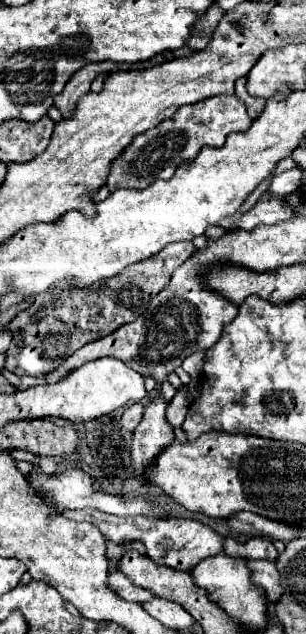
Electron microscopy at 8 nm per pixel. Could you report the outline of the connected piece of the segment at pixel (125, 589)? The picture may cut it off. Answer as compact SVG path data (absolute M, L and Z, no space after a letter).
M122 571L110 573L108 583L110 583L110 589L114 589L126 601L134 601L134 603L140 603L142 605L142 603L150 603L154 599L154 595L150 591L134 585Z

